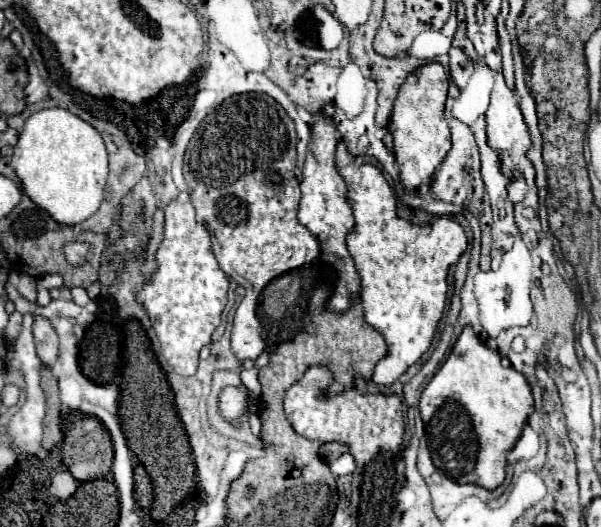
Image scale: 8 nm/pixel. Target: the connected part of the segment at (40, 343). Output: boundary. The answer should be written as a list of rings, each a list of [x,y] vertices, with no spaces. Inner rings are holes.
[[[36,315],[34,317],[34,339],[36,339],[36,355],[44,367],[52,369],[58,359],[58,337],[52,329],[50,321]]]

